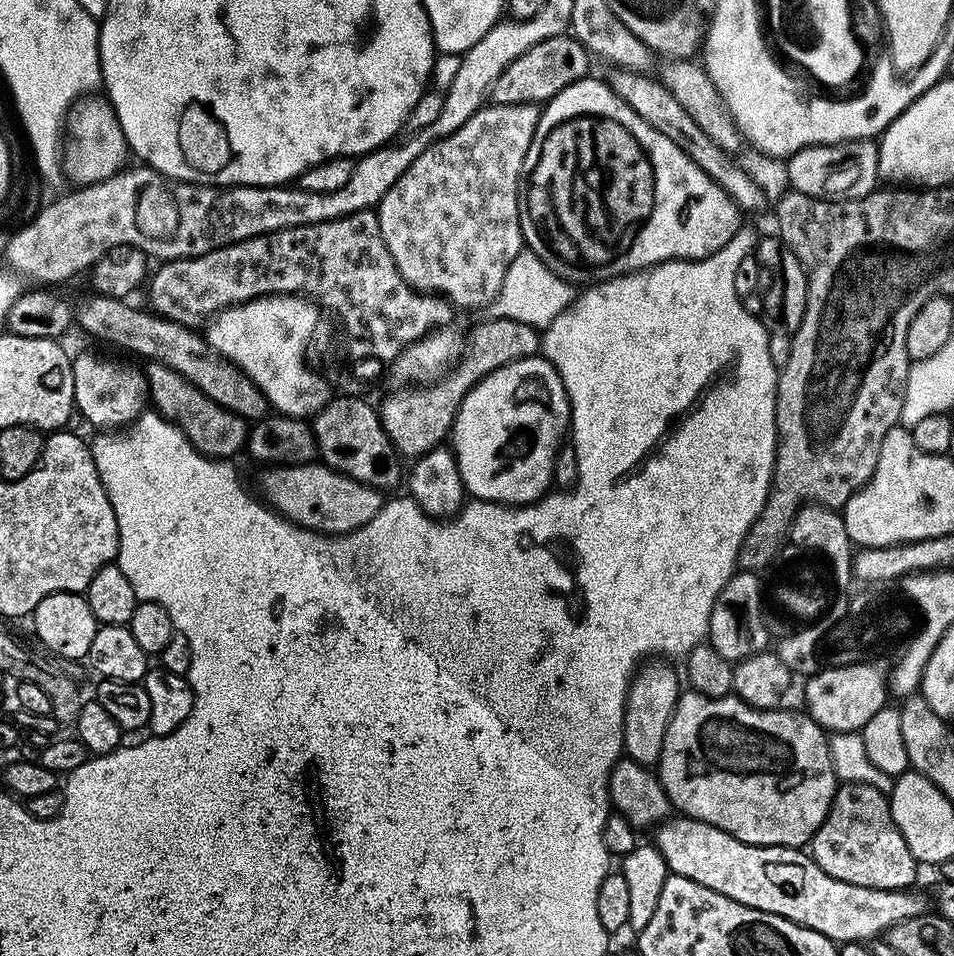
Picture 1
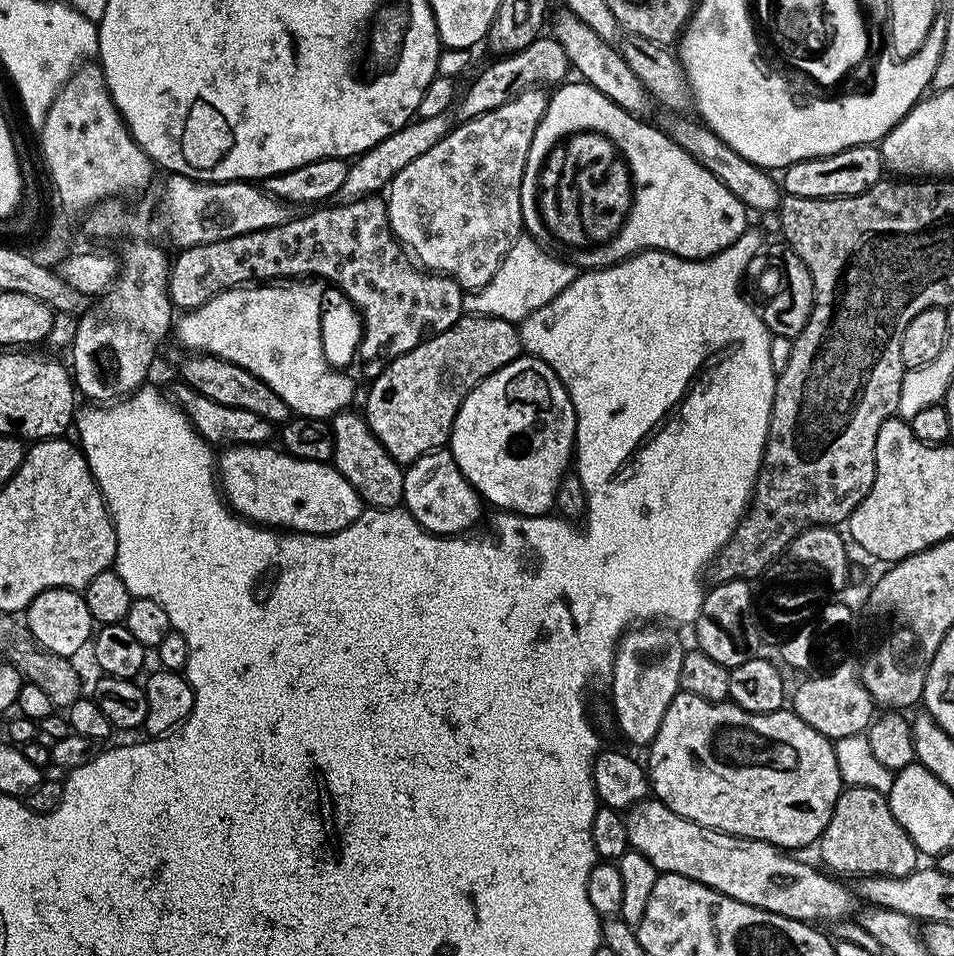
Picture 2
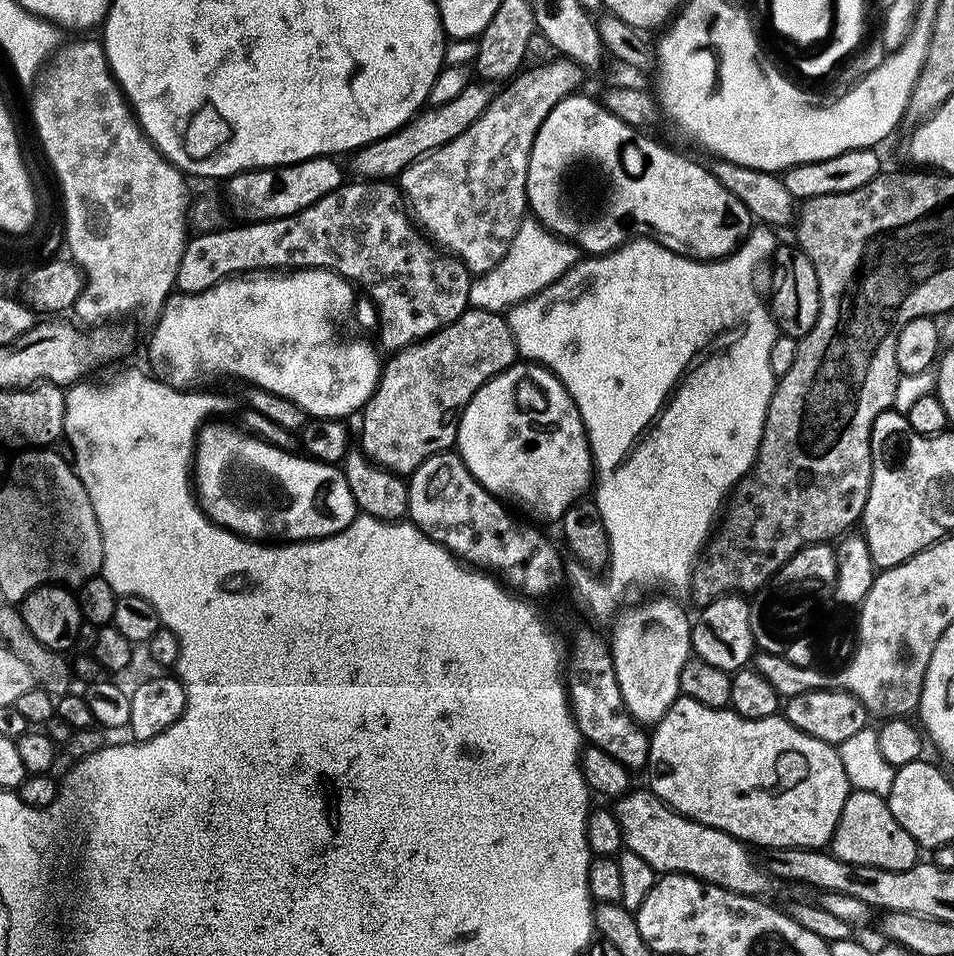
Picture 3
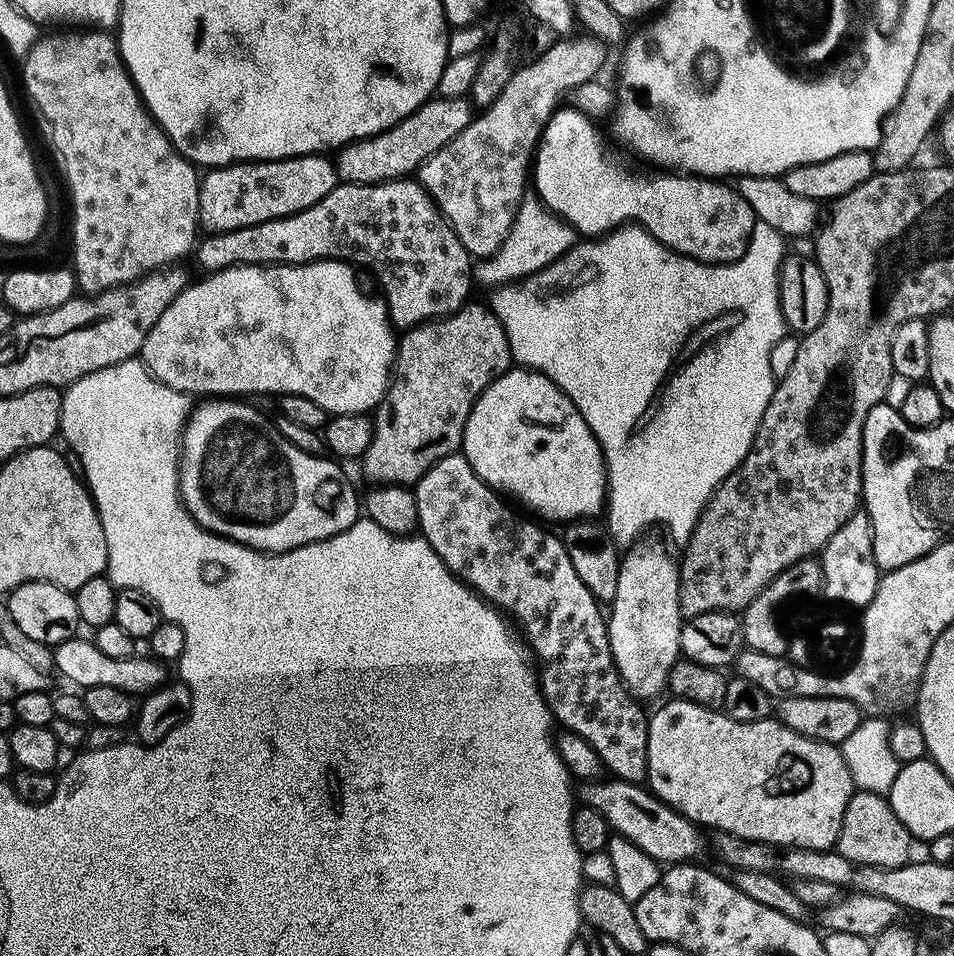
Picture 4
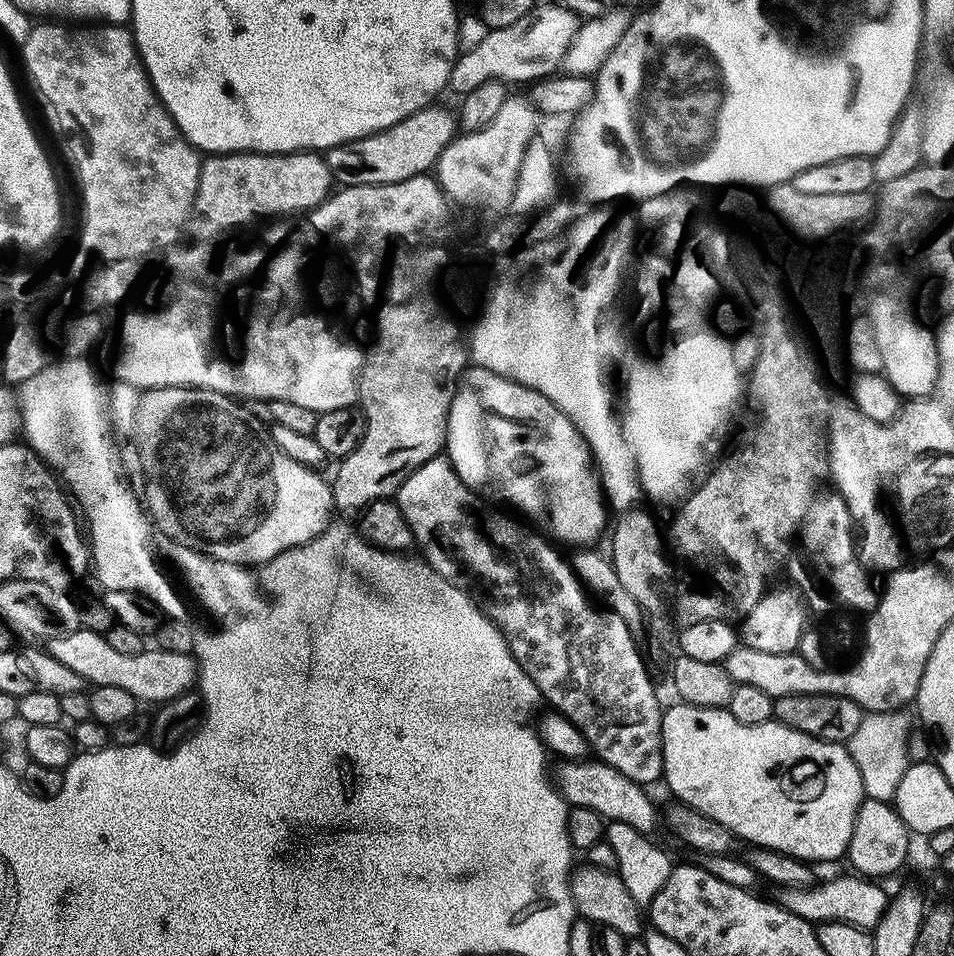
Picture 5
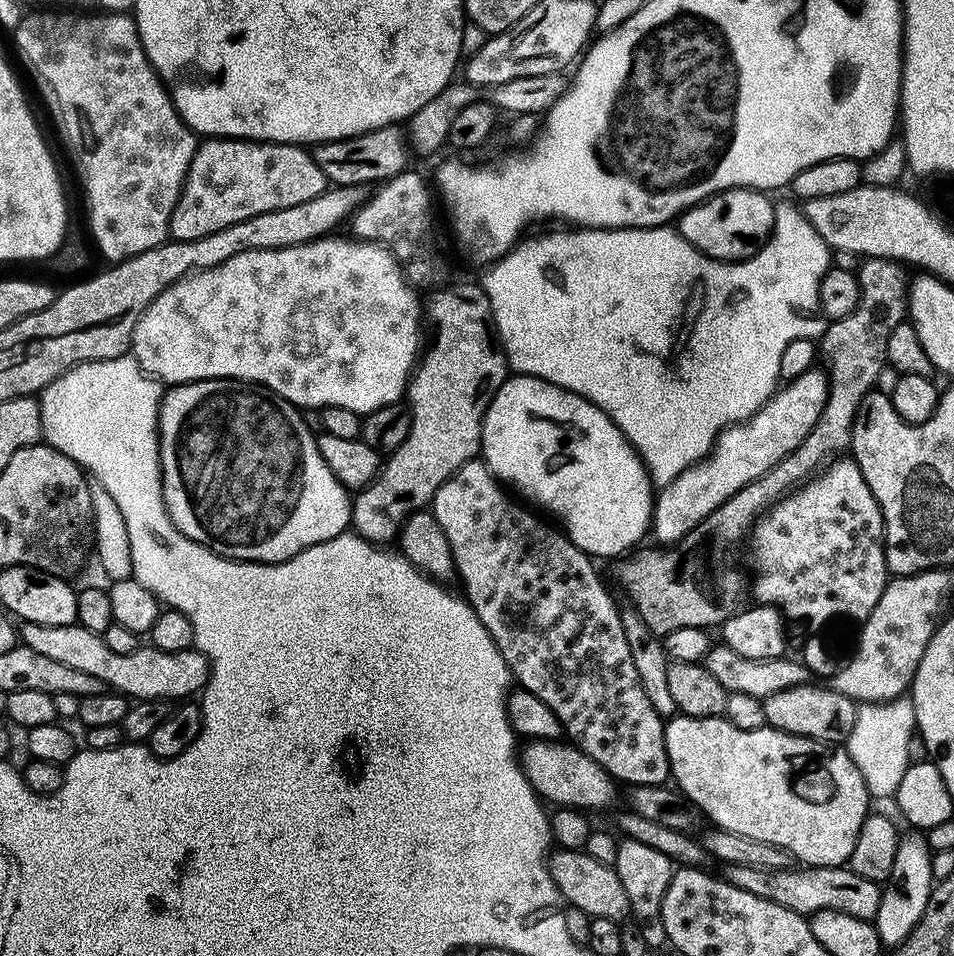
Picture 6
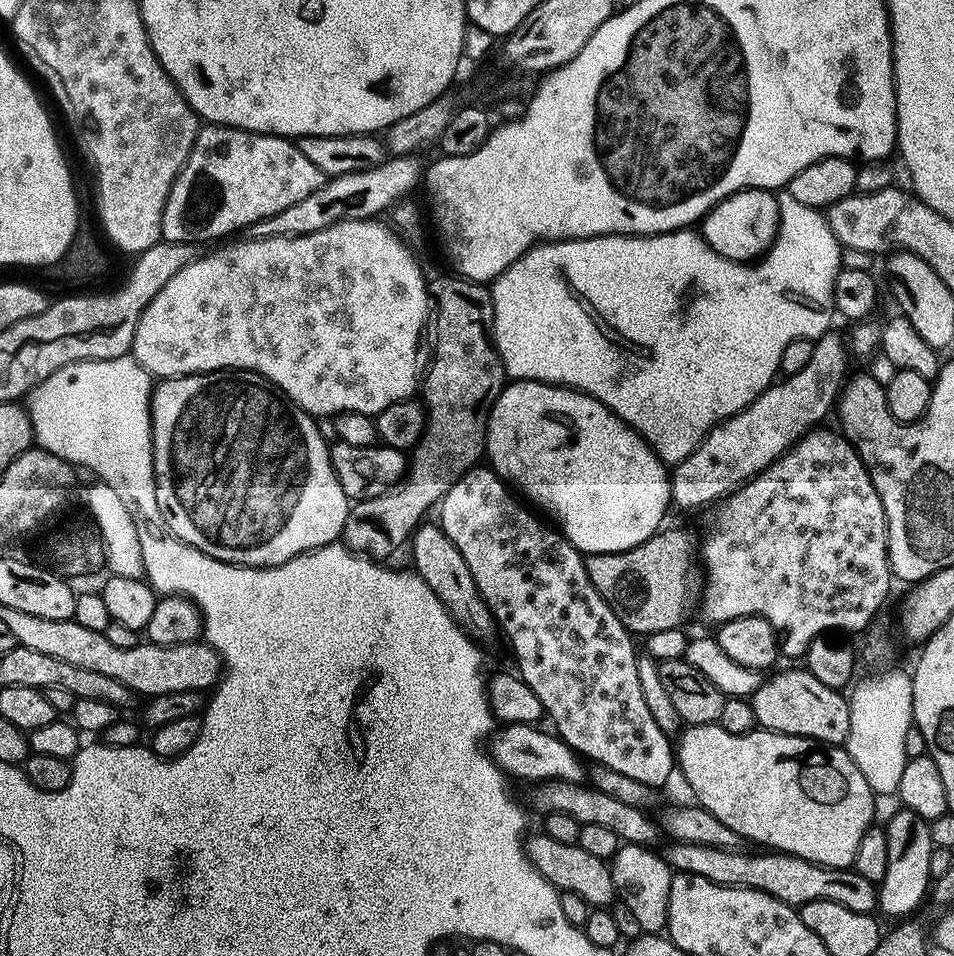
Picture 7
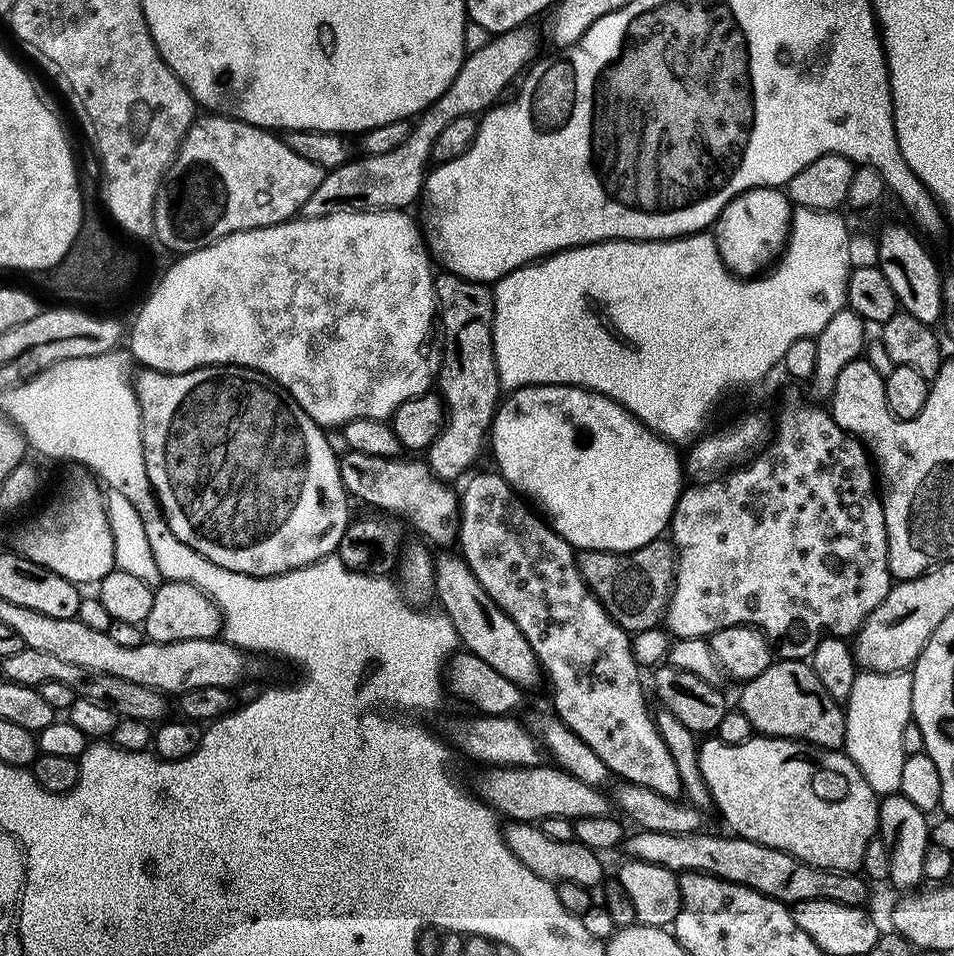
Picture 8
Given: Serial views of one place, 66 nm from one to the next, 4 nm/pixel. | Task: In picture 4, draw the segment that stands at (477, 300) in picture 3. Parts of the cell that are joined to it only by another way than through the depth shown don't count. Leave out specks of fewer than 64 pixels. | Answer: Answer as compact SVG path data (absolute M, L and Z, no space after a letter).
M525 197L505 242L494 255L481 259L473 267L473 283L496 288L501 284L518 282L527 276L536 275L546 265L563 257L577 242L578 233L575 228L549 211L539 197Z

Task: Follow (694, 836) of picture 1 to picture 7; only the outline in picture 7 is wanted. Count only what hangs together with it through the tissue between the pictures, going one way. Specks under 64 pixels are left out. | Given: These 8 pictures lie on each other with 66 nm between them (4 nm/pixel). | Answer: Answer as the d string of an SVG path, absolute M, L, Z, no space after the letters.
M536 724L503 725L499 730L493 731L490 737L492 761L508 778L517 776L520 780L532 780L531 782L561 780L563 783L581 783L586 776L585 761L555 731L547 731L543 732Z

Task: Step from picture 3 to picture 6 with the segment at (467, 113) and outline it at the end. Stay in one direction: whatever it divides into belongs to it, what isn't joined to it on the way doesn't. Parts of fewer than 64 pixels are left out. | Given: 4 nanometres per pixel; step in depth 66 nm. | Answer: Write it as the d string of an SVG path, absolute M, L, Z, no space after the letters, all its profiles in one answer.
M388 124L385 128L363 132L357 136L343 136L341 140L326 140L311 149L318 170L328 180L329 185L342 187L354 184L376 186L393 176L400 175L409 167L410 145L406 132L400 124Z

